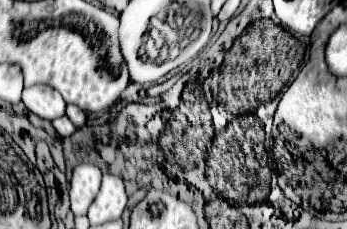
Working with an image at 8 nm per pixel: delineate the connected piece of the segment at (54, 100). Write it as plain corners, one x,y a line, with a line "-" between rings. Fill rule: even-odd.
34,85
34,87
26,87
22,93
22,103
26,105
26,109
42,119
56,119
64,115
66,103
62,99
62,95
58,91
54,91
48,85

